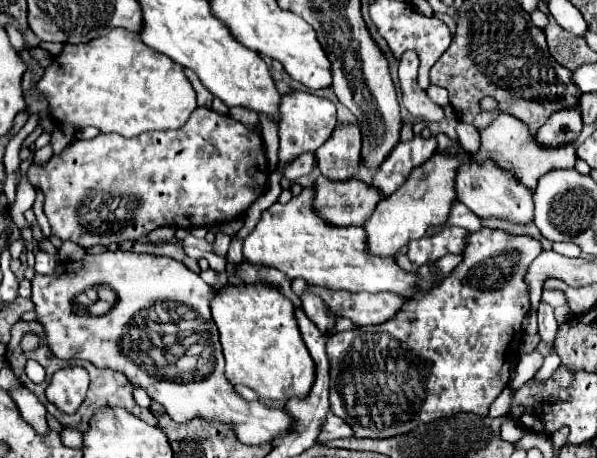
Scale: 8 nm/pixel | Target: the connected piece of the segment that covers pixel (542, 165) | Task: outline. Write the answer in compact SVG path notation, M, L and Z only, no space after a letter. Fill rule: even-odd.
M499 112L499 116L483 130L479 130L481 136L481 144L479 144L479 152L471 154L473 162L485 162L491 160L497 168L511 172L525 188L535 190L537 188L537 180L557 169L572 169L575 166L577 155L573 144L565 144L559 148L545 148L537 142L537 138L529 132L527 124L521 122L519 118L513 118L507 112Z

